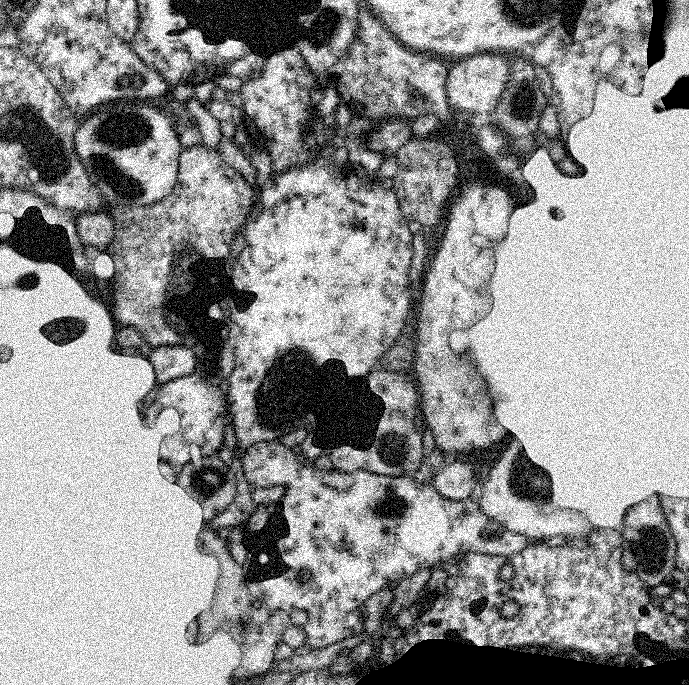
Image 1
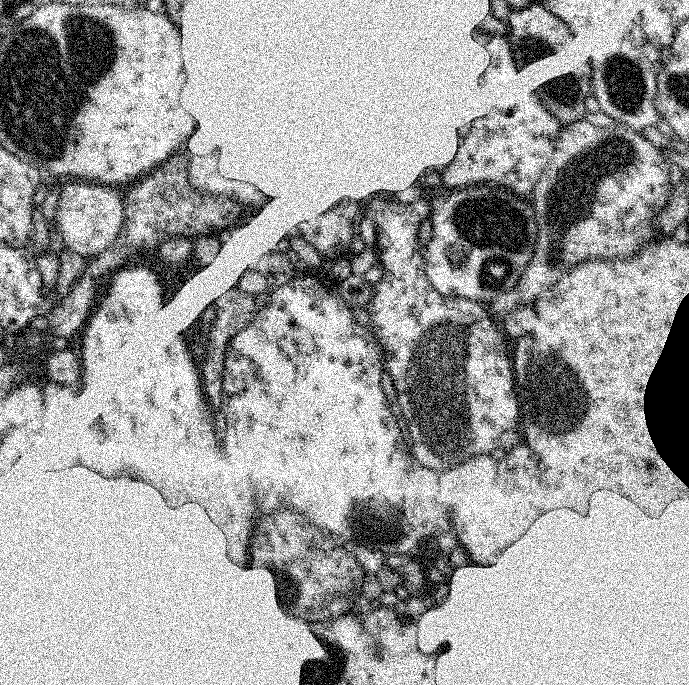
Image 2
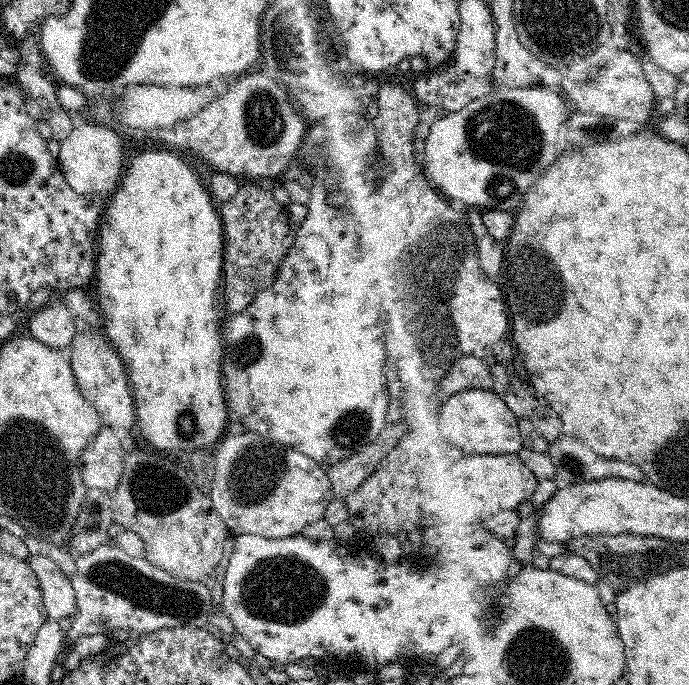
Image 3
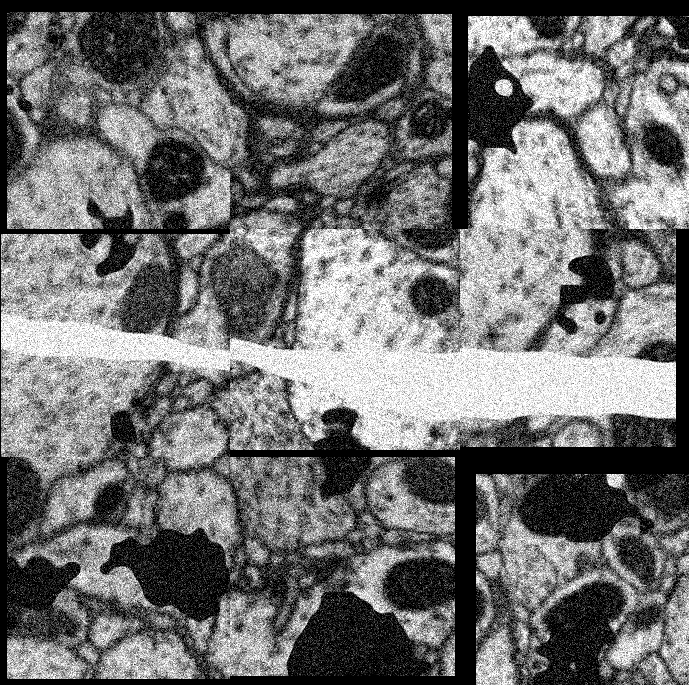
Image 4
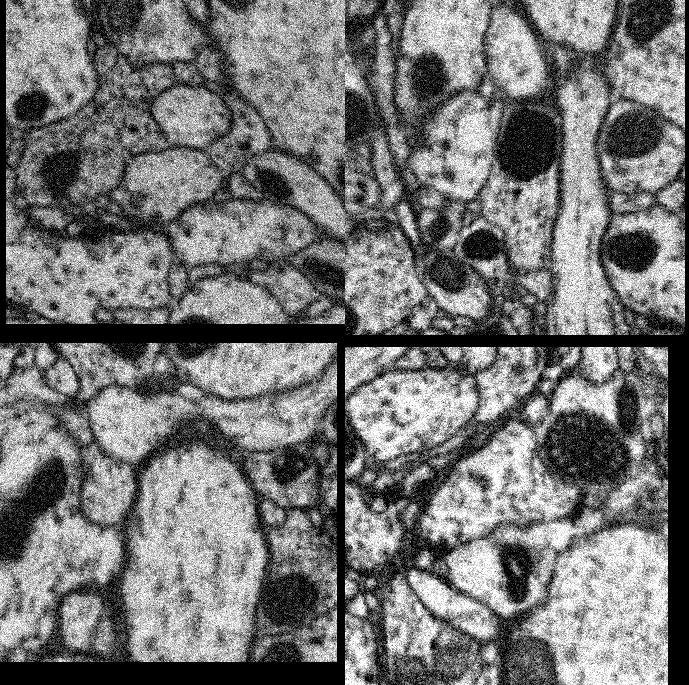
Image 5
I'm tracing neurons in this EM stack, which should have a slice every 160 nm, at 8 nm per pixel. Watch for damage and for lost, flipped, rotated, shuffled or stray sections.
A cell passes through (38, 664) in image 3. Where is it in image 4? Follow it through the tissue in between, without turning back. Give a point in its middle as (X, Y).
(657, 675)

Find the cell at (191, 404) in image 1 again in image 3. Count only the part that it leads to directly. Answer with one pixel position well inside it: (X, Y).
(478, 422)

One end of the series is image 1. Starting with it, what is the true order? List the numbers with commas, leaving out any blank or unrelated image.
1, 2, 3, 4, 5

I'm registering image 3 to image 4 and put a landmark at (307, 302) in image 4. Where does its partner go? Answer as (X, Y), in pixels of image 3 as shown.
(376, 344)

